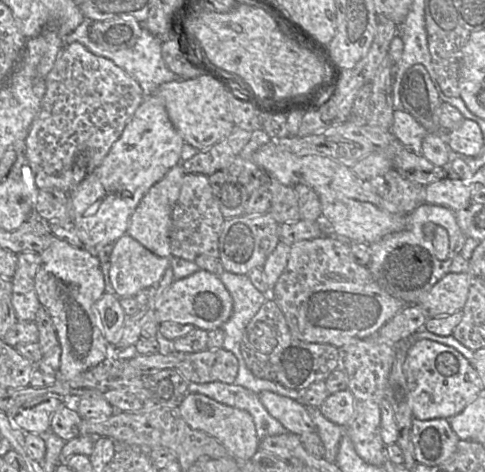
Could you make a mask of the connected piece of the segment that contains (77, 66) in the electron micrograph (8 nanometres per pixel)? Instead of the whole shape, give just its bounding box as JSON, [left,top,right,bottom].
[24,42,145,193]

